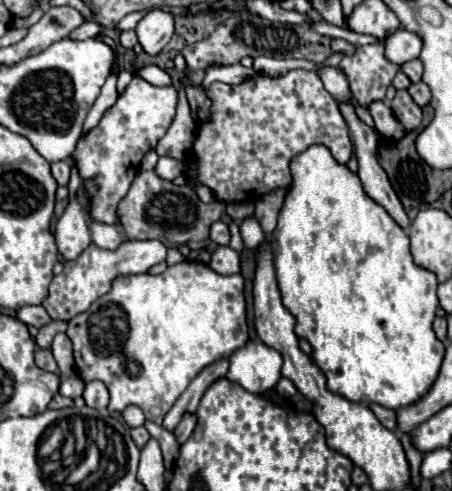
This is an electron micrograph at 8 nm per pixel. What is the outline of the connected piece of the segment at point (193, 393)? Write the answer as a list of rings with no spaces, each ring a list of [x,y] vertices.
[[[217,360],[213,362],[211,366],[207,366],[205,370],[201,370],[201,374],[187,386],[187,390],[177,398],[177,402],[173,404],[173,408],[165,414],[165,420],[163,420],[163,426],[167,430],[173,430],[179,420],[185,416],[185,414],[193,414],[199,406],[199,400],[203,396],[203,392],[219,378],[223,378],[227,374],[227,360]]]

